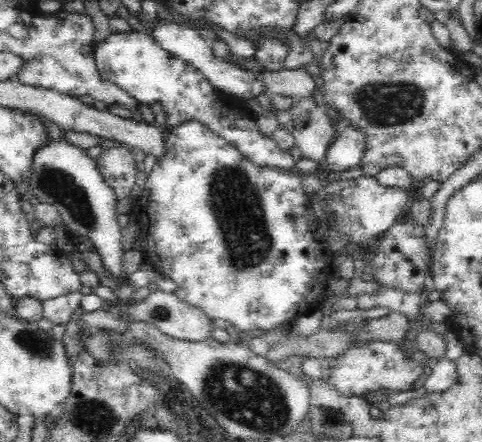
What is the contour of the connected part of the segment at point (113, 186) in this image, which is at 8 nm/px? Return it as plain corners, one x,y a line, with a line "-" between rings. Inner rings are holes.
128,147
105,148
91,161
104,184
114,194
116,204
126,200
135,185
135,175
140,167

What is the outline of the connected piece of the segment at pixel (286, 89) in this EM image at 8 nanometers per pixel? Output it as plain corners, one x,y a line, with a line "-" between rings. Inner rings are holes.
301,67
298,70
285,69
280,71
260,71
266,77
268,90
284,96
310,97
319,93
313,77

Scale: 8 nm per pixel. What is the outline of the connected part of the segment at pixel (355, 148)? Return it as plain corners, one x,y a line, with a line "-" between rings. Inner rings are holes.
350,126
338,132
325,152
330,172
341,175
343,171
359,166
362,149
363,138
357,130

